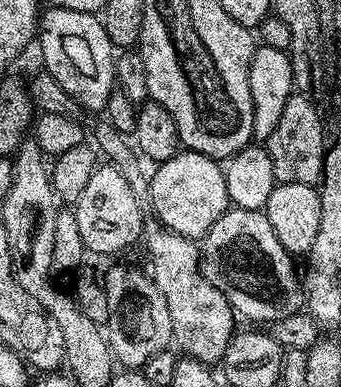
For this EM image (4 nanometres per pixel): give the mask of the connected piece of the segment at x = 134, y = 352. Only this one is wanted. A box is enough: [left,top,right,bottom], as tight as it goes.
[103,265,174,367]

